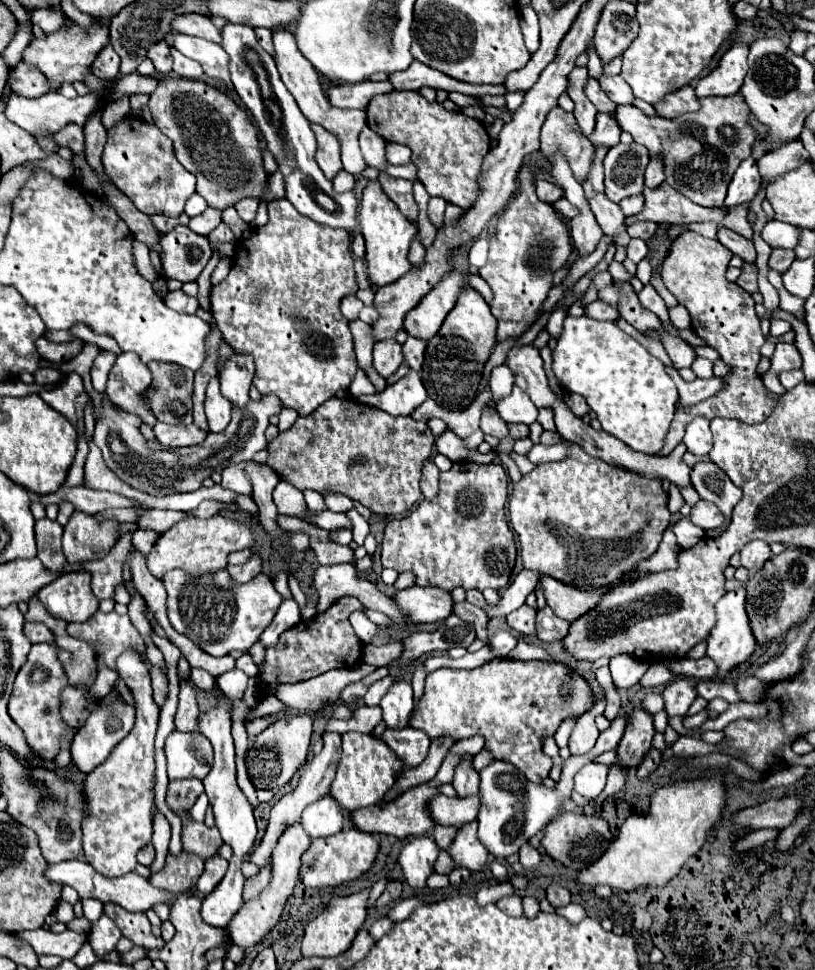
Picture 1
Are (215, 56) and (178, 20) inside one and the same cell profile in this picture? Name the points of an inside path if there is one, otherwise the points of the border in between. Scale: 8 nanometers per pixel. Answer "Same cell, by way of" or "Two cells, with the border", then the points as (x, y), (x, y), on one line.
Two cells, with the border (175, 32), (184, 33), (195, 37), (202, 37), (203, 39), (208, 39), (209, 41), (214, 41), (215, 43), (221, 44)

